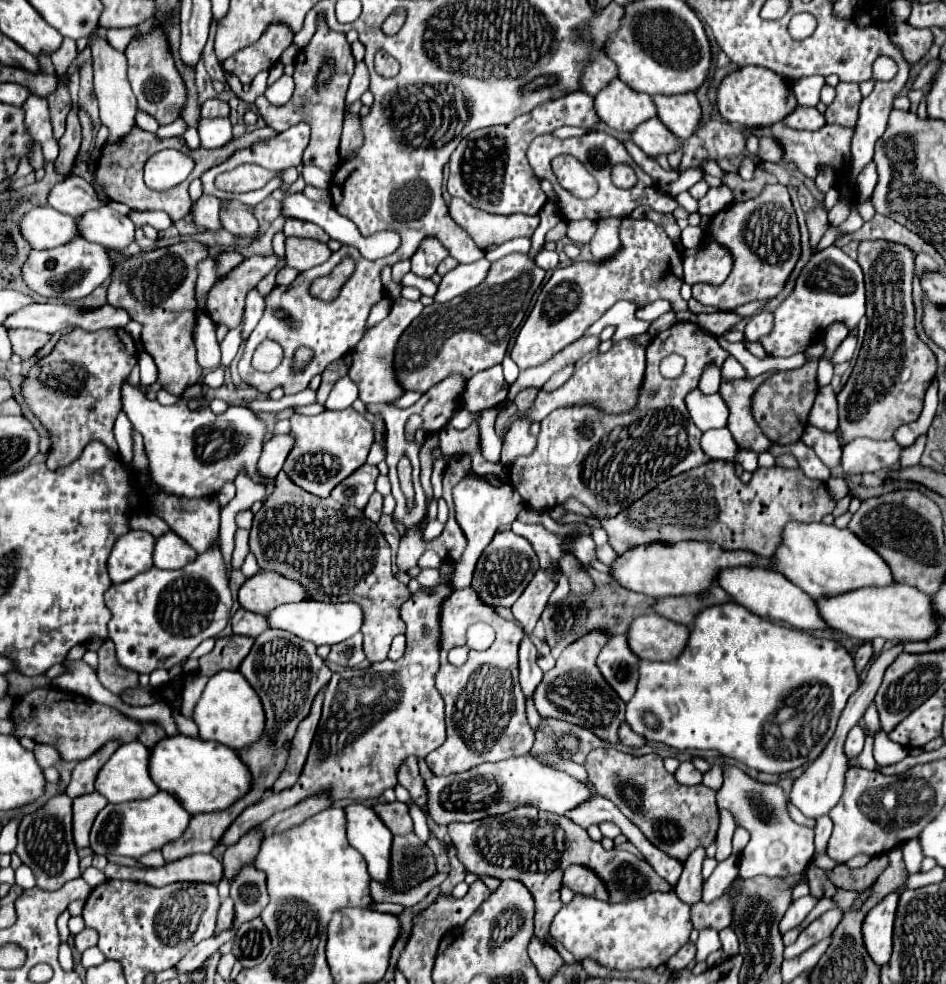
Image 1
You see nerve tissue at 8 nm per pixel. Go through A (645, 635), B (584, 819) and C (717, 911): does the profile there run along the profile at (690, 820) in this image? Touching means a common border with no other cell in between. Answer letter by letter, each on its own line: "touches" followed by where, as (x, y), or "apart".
A: apart
B: touches (620, 810)
C: apart

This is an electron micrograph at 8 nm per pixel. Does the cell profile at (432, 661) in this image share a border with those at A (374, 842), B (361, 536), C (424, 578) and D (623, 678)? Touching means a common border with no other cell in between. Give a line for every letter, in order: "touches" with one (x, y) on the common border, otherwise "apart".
A: touches (362, 801)
B: touches (401, 615)
C: touches (435, 583)
D: apart

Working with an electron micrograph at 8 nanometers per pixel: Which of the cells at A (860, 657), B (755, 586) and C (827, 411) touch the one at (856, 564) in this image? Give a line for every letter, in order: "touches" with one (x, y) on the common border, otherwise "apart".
A: apart
B: touches (796, 585)
C: apart

